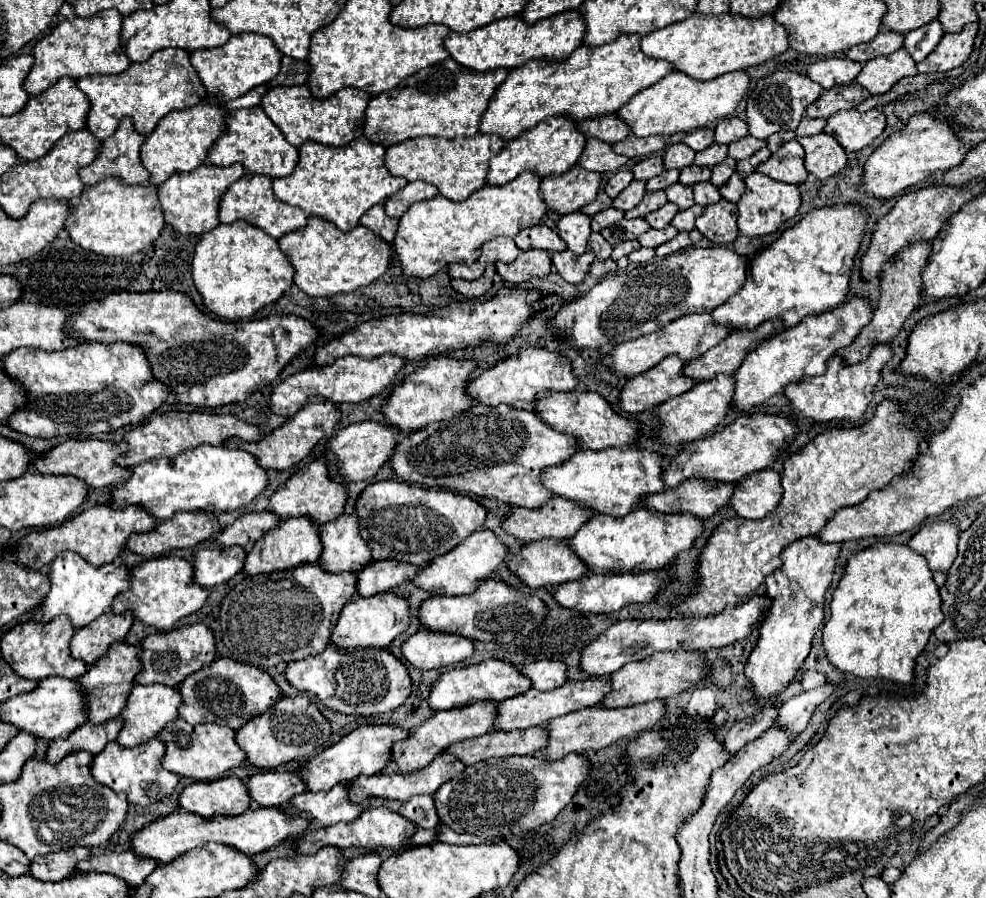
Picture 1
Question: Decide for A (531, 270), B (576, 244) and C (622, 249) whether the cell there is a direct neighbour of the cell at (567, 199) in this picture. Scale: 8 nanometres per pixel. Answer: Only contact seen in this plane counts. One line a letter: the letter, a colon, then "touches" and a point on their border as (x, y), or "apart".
A: apart
B: touches (569, 213)
C: apart

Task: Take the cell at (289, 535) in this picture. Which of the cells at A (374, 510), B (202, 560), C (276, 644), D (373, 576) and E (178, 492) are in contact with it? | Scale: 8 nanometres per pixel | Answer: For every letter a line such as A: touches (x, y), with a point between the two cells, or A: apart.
A: apart
B: touches (244, 560)
C: touches (283, 569)
D: apart
E: apart

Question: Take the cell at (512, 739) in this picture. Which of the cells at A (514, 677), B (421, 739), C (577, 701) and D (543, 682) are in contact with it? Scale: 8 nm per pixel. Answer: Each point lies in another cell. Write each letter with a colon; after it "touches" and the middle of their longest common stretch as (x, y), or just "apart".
A: apart
B: touches (469, 739)
C: touches (520, 729)
D: apart

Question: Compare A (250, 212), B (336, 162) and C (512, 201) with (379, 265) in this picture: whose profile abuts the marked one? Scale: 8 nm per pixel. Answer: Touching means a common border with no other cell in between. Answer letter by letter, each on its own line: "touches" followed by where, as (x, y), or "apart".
A: touches (295, 230)
B: touches (333, 223)
C: touches (393, 250)

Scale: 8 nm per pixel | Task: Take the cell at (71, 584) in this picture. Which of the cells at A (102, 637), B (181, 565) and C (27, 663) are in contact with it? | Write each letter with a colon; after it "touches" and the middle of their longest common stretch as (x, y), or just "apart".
A: touches (93, 619)
B: touches (125, 589)
C: touches (65, 616)

